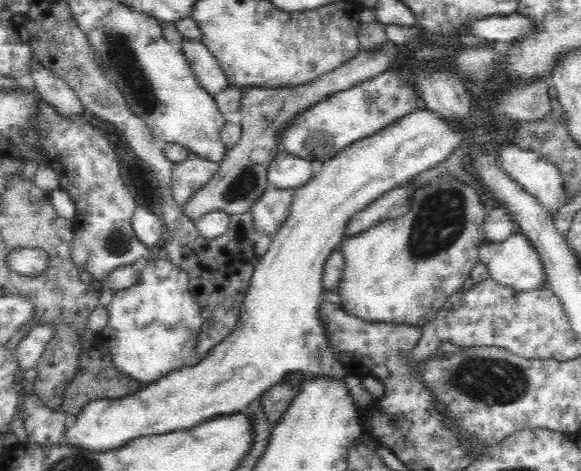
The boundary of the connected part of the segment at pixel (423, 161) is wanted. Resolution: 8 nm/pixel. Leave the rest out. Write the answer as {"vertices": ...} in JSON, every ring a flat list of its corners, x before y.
{"vertices":[[420,106,372,136,356,141,333,159,322,162,320,173,293,193,292,207,287,220,279,228,265,256,257,262,242,303,239,321,234,330,219,345,197,363,168,373,143,391,128,393,125,397,89,401,76,415,73,426,66,427,66,443,87,451,113,451,131,440,150,435,161,435,191,429,204,421,244,412,265,391,277,385,287,373,305,371,314,376,343,380,349,373,333,356,320,319,320,297,323,291,322,275,326,259,334,253,336,244,343,241,349,219,375,199,390,190,409,184,419,174,445,161,453,149,463,143,463,132,443,116]]}

